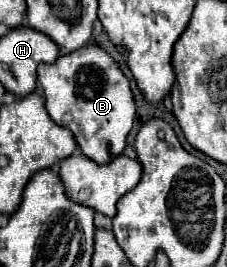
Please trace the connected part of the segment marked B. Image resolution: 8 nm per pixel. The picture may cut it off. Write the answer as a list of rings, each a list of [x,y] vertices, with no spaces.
[[[91,44],[73,54],[59,56],[53,64],[41,64],[37,68],[37,80],[43,88],[49,116],[59,126],[71,130],[83,156],[97,164],[109,164],[111,156],[123,152],[135,120],[135,100],[129,80],[107,52]]]

